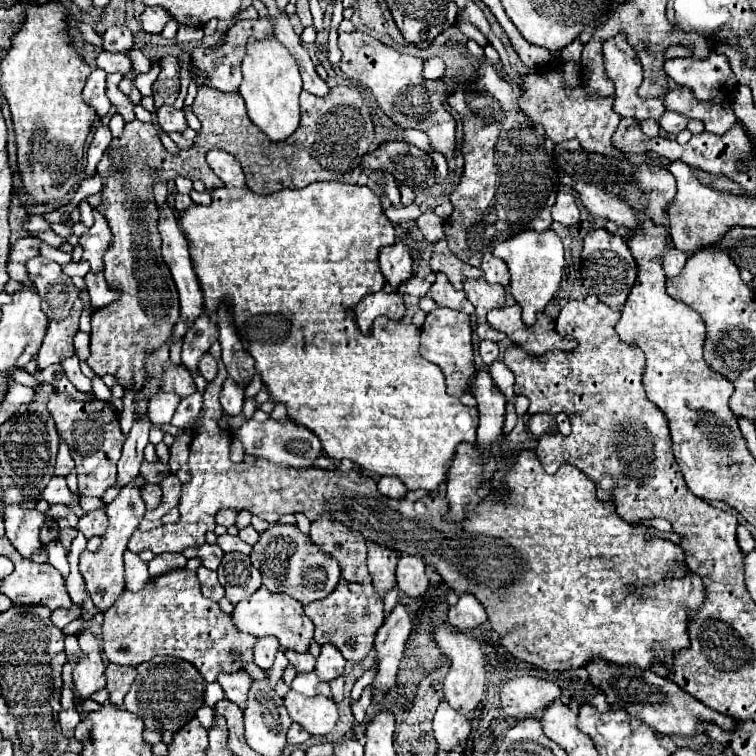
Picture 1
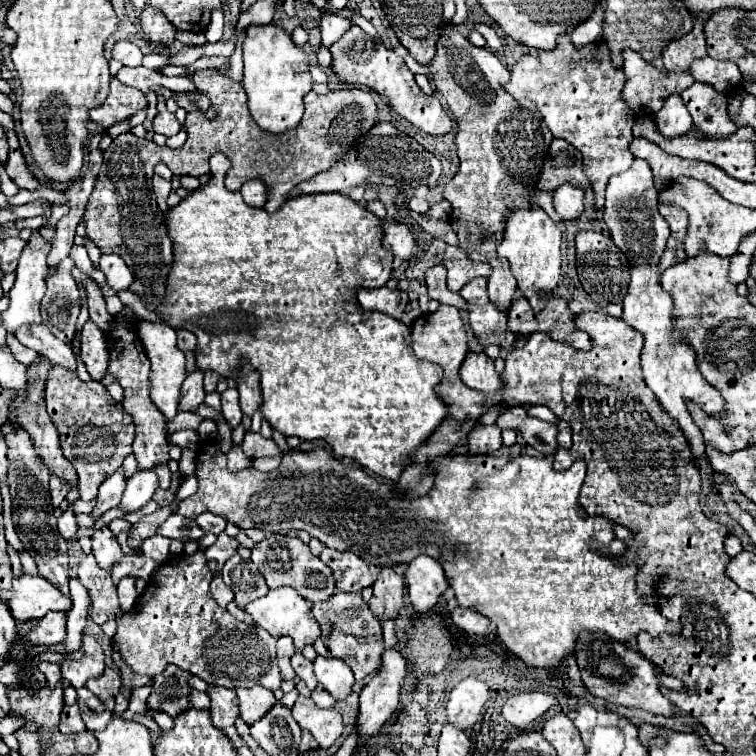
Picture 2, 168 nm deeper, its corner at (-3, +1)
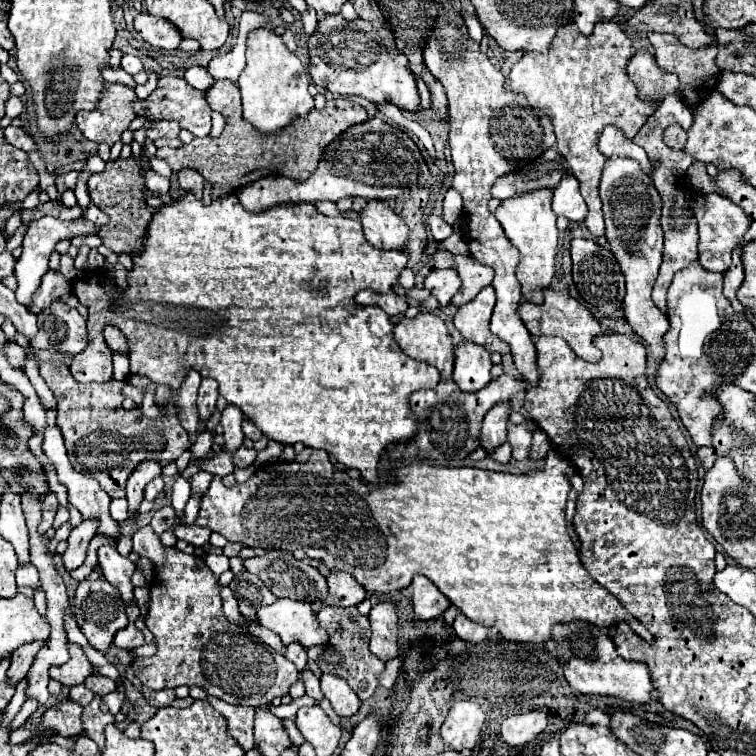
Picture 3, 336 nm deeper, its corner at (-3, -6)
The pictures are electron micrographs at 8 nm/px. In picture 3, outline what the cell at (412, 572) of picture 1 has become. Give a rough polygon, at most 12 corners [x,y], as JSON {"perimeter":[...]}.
{"perimeter":[[414,576],[414,612],[438,618],[450,600],[426,576]]}

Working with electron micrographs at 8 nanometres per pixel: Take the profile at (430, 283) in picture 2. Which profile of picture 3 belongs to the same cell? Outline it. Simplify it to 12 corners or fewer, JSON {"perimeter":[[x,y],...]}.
{"perimeter":[[454,268],[434,270],[424,286],[440,302],[450,304],[460,288],[460,276]]}

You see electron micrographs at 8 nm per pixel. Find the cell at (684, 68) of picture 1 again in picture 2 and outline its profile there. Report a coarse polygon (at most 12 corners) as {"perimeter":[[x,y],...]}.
{"perimeter":[[694,59],[688,71],[718,93],[742,85],[740,71],[728,61]]}

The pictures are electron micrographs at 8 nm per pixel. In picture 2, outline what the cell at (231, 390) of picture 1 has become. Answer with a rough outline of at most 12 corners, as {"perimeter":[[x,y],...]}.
{"perimeter":[[228,387],[222,397],[224,419],[238,427],[242,411],[238,389]]}

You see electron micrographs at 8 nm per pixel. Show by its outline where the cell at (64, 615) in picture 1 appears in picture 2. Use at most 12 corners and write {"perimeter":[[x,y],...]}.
{"perimeter":[[52,611],[28,633],[34,645],[66,639],[66,613]]}

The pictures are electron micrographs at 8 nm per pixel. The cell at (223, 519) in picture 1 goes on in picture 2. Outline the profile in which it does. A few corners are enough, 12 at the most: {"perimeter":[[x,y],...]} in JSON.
{"perimeter":[[200,513],[196,523],[204,531],[222,533],[226,519],[214,513]]}

